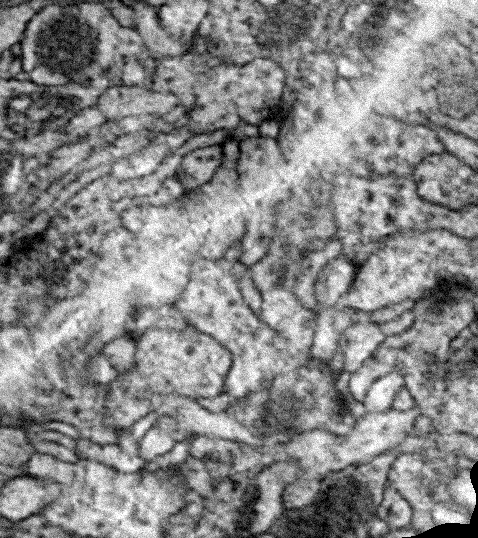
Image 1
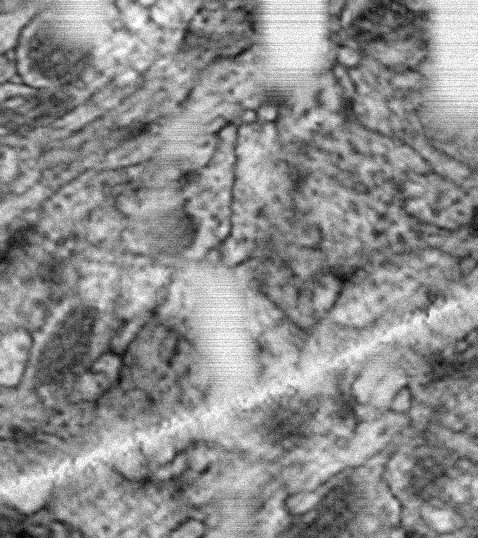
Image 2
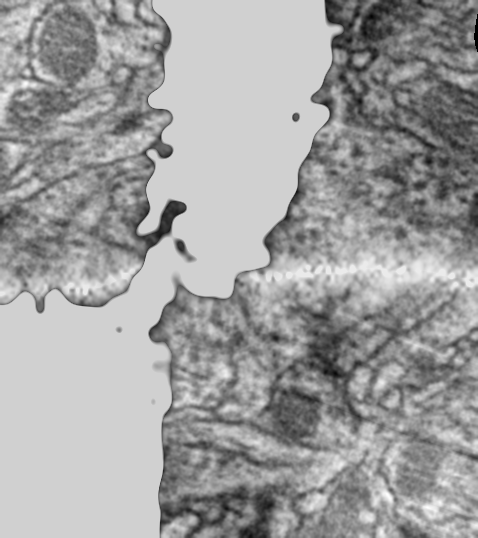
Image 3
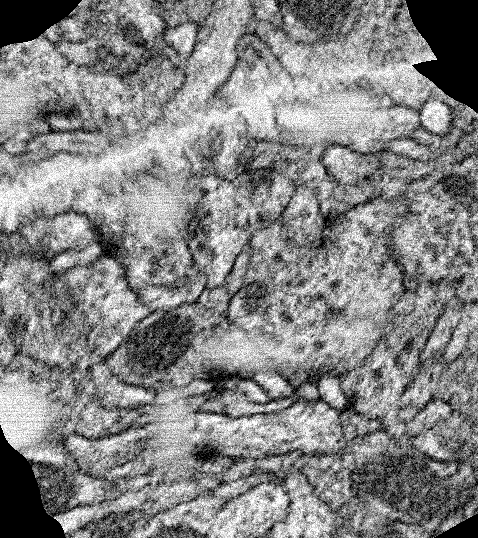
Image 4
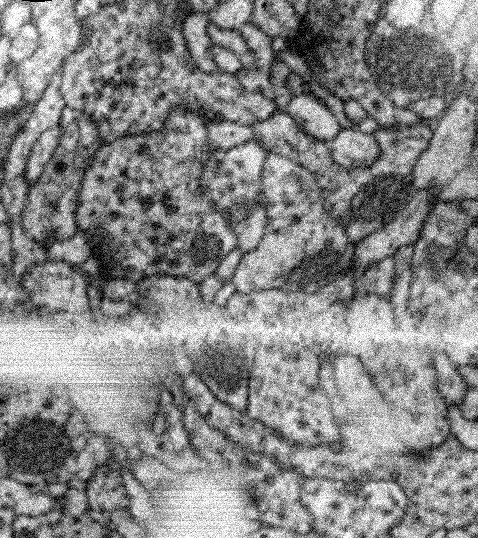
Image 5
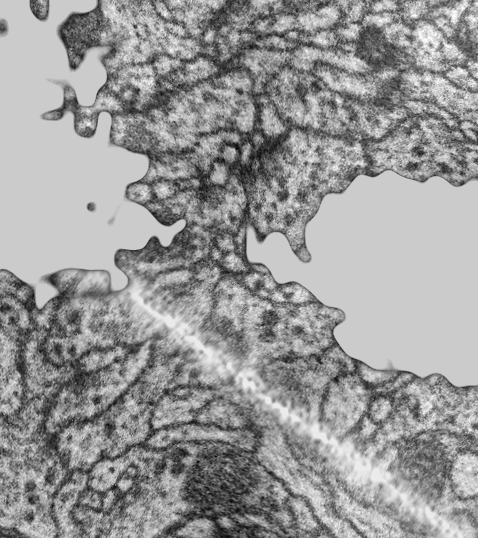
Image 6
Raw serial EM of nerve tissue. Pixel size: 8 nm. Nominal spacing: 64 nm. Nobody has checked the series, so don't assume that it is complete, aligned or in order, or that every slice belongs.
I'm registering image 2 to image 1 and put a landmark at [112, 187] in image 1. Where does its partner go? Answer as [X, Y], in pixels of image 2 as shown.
[106, 174]

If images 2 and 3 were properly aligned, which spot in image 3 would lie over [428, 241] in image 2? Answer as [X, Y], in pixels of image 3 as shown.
[429, 232]

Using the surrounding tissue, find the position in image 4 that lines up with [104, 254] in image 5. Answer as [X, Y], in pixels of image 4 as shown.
[313, 372]

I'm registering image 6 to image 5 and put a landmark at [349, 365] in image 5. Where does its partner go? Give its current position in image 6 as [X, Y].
[131, 376]

